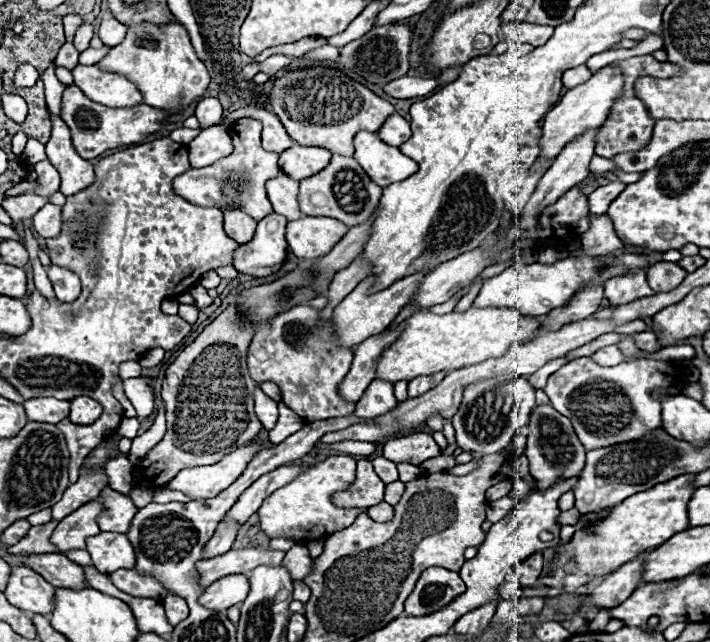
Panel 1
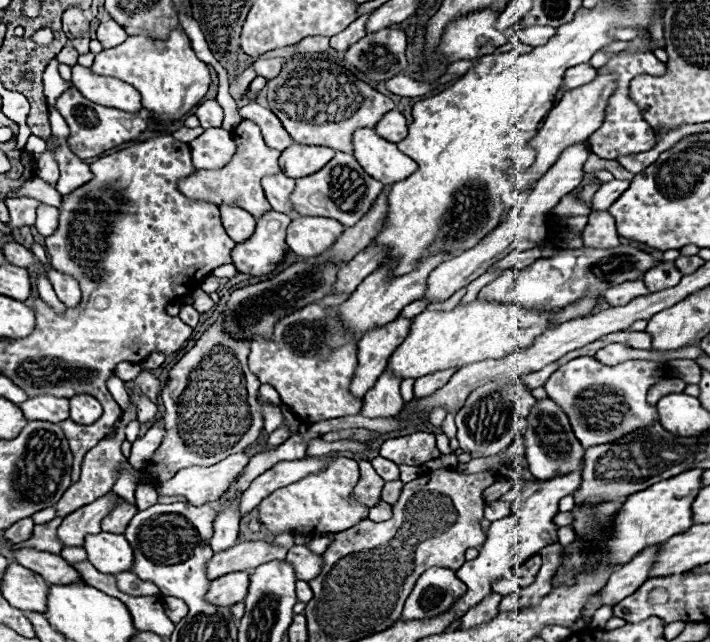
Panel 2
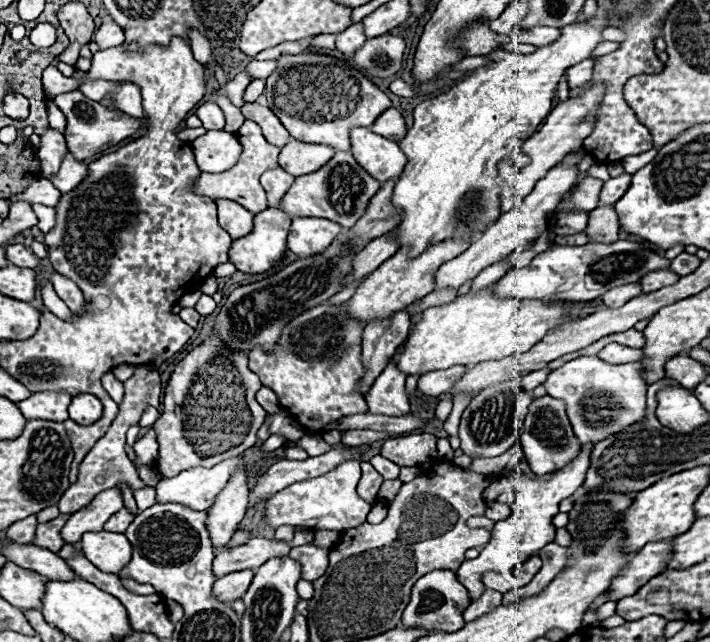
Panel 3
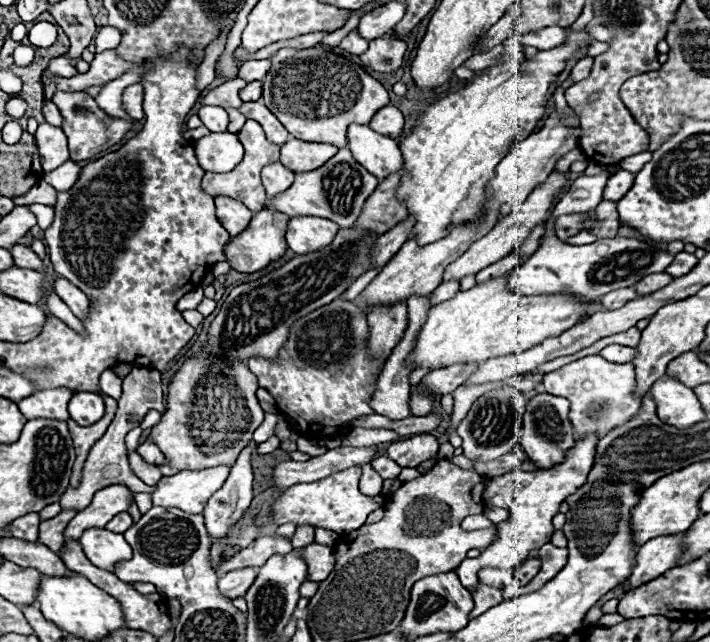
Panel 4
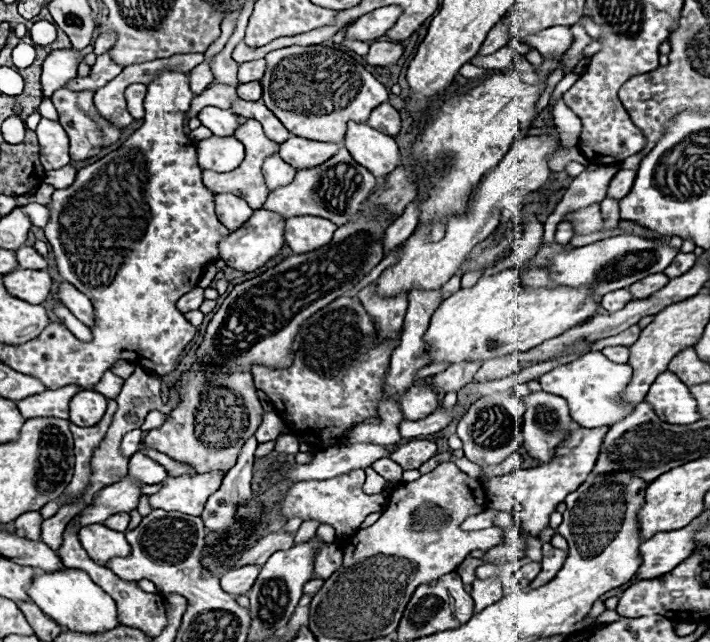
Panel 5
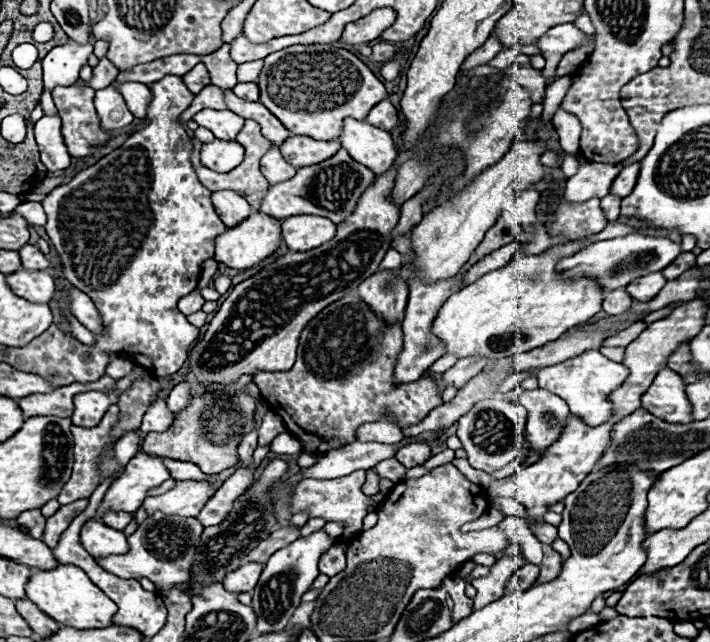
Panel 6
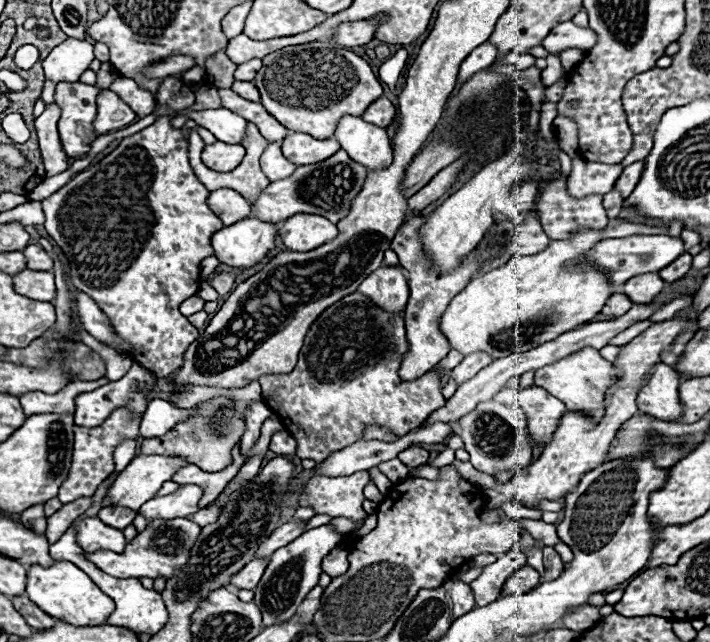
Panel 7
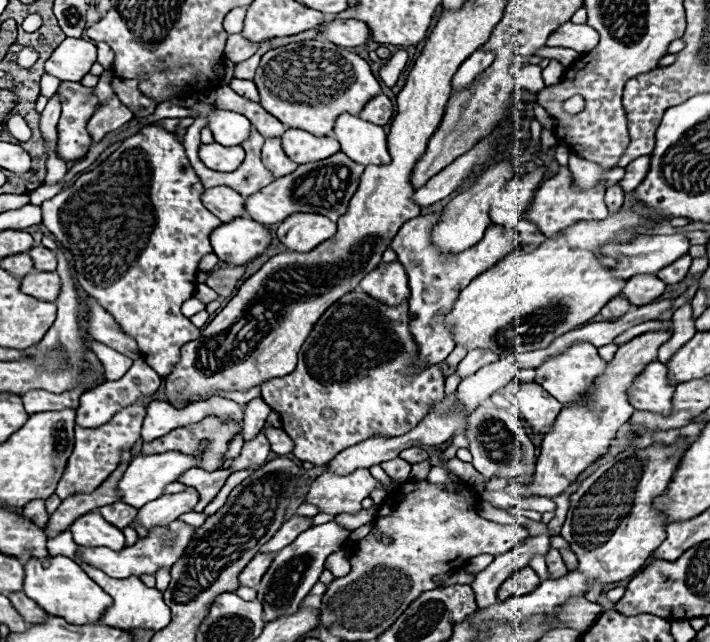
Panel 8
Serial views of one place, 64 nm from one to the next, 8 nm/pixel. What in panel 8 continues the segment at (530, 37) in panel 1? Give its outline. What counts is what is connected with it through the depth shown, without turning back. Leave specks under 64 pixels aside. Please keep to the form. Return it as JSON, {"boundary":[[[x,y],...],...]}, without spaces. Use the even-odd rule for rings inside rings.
{"boundary":[[[562,24],[556,32],[552,32],[546,40],[550,48],[571,48],[579,53],[587,53],[598,44],[598,32],[588,24]]]}

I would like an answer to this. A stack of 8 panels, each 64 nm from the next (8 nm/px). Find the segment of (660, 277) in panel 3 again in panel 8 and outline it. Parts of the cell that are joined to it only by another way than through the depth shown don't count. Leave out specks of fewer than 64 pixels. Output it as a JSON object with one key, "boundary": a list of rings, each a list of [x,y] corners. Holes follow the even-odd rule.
{"boundary":[[[640,274],[640,276],[632,276],[622,294],[628,296],[630,304],[634,306],[642,306],[642,304],[650,304],[654,298],[658,298],[664,292],[666,284],[654,276],[654,274]]]}

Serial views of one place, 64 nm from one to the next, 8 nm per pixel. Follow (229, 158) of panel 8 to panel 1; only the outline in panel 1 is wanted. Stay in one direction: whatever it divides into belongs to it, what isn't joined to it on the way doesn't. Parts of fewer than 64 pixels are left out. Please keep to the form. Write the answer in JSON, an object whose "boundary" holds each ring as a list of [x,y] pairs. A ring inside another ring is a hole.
{"boundary":[[[224,124],[202,128],[200,134],[186,144],[192,168],[204,168],[232,152],[232,140]]]}

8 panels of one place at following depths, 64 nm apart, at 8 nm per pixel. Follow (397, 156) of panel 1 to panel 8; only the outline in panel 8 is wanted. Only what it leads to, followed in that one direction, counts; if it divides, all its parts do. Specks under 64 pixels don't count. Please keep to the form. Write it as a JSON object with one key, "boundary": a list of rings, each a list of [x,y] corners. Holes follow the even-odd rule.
{"boundary":[[[340,114],[334,126],[334,136],[342,144],[342,152],[362,166],[380,166],[390,162],[386,132],[382,126],[352,114]]]}

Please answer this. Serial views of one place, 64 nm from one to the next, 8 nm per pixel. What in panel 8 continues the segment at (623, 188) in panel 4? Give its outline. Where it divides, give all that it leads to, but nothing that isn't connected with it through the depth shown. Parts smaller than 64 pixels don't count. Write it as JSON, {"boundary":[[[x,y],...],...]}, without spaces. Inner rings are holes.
{"boundary":[[[640,156],[632,164],[626,166],[624,178],[618,182],[624,188],[624,194],[630,194],[640,184],[640,180],[644,180],[644,176],[648,172],[648,160],[650,160],[650,156]]]}

